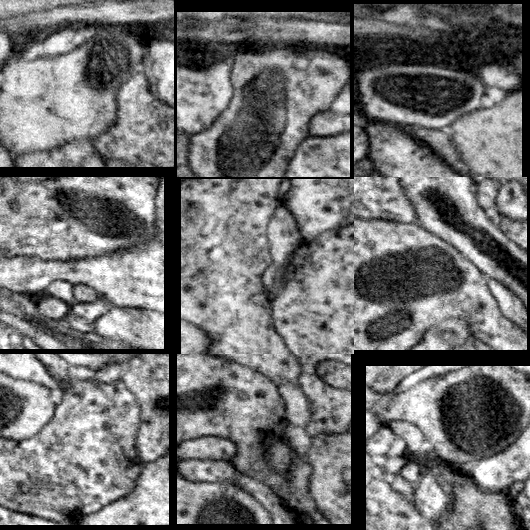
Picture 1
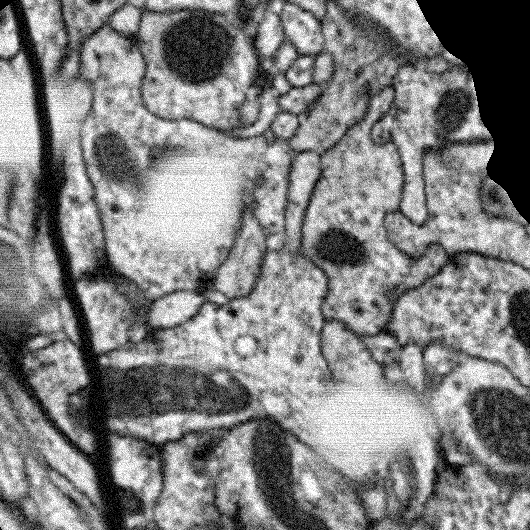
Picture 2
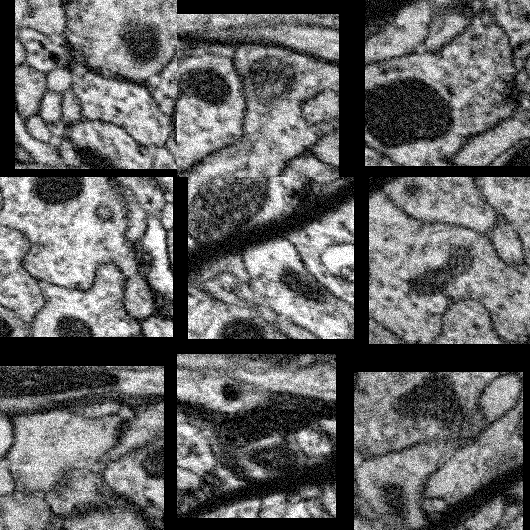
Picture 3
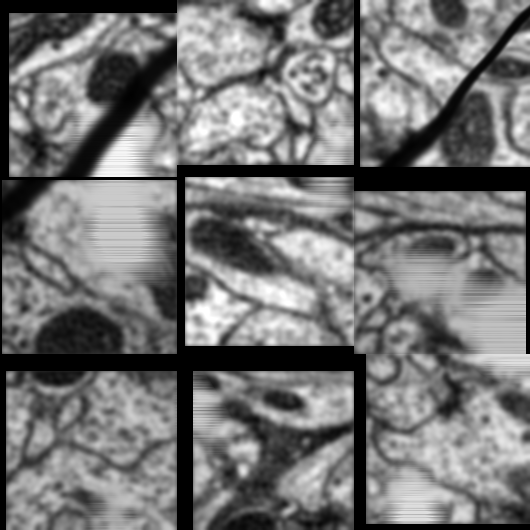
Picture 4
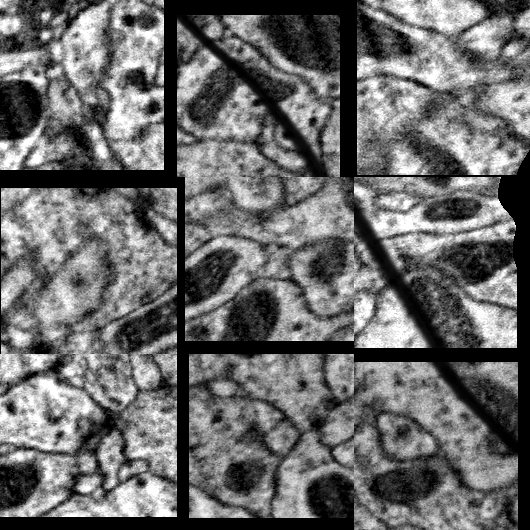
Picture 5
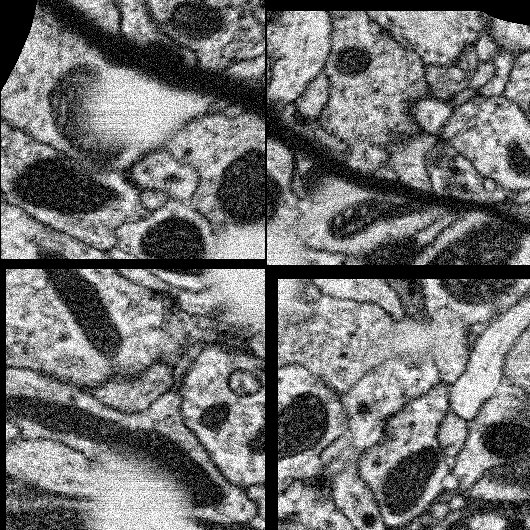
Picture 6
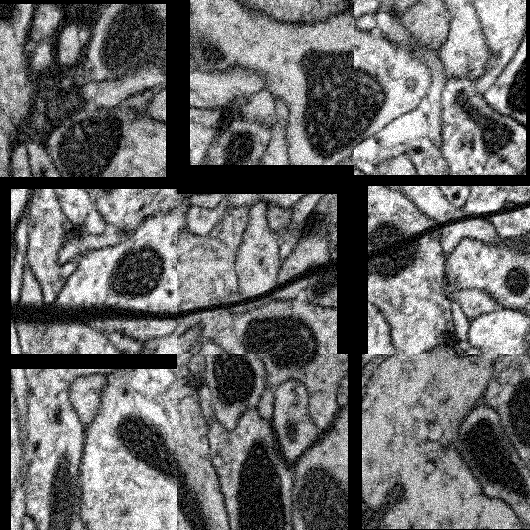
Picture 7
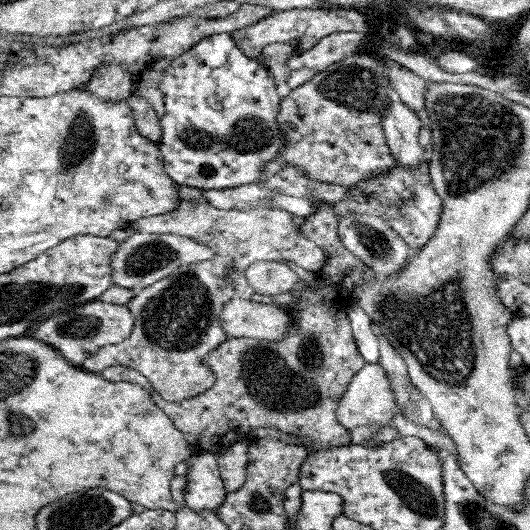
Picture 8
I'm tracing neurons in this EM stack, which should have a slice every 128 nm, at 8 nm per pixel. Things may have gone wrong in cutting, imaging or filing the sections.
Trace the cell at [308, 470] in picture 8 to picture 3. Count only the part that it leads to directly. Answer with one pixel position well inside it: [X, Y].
[120, 101]

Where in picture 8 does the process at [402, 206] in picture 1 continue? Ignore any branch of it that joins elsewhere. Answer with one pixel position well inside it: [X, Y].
[220, 126]

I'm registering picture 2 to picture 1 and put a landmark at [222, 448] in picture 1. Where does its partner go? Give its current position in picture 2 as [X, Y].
[392, 214]

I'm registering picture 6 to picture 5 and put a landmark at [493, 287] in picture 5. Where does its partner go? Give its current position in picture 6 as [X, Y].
[32, 153]

